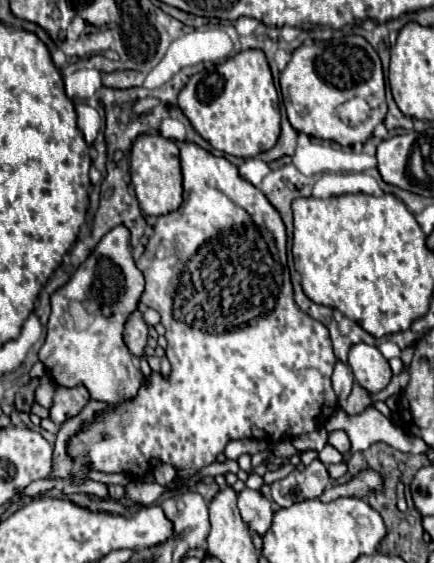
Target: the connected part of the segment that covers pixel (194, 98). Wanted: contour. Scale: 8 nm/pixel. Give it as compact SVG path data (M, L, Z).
M261 50L239 52L233 58L191 76L179 94L179 108L201 138L215 150L237 158L255 158L261 152L271 150L279 140L279 96L267 58Z

